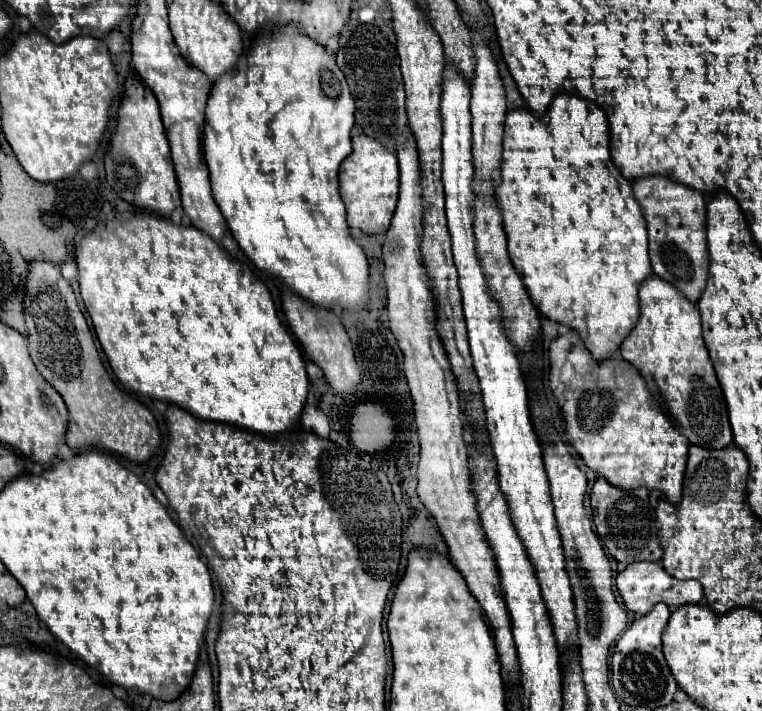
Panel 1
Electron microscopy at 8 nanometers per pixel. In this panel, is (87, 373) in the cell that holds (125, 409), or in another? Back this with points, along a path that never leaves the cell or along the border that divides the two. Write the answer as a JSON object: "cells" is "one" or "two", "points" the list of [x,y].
{"cells":"one","points":[[105,393]]}

